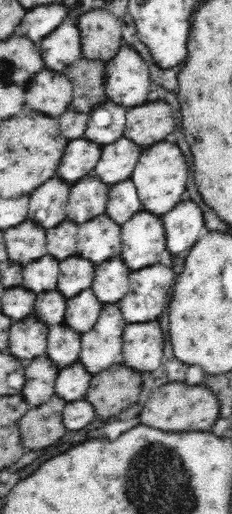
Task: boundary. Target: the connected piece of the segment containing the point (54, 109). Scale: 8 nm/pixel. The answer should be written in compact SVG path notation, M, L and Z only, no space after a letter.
M47 68L27 86L27 104L53 118L59 118L64 112L73 109L73 95L72 82L64 73Z

